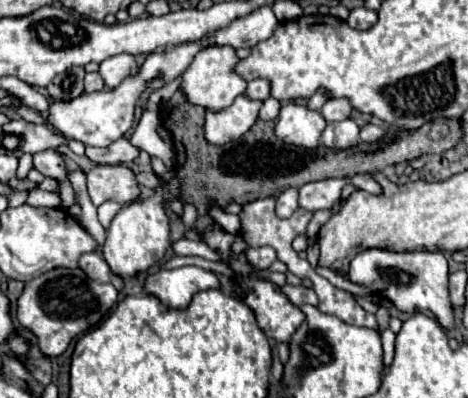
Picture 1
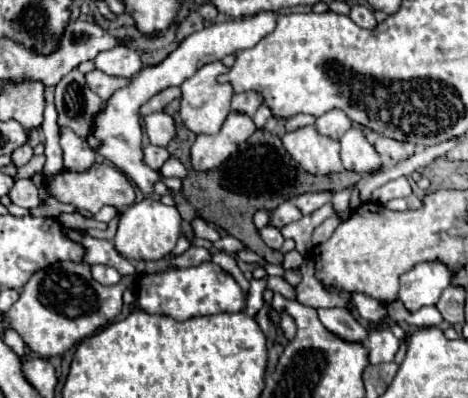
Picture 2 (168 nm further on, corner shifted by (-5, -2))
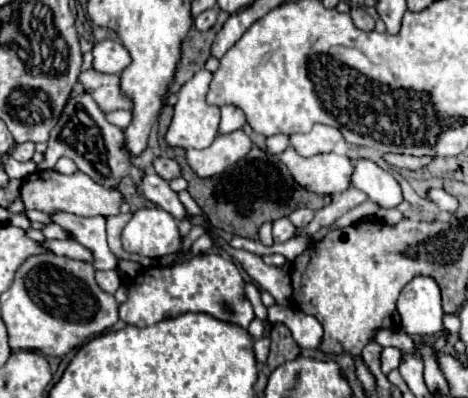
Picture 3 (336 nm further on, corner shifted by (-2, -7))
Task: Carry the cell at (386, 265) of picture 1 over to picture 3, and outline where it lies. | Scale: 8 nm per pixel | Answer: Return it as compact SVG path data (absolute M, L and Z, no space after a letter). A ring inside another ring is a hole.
M414 276L402 288L396 307L408 336L434 336L442 330L440 286L434 278Z

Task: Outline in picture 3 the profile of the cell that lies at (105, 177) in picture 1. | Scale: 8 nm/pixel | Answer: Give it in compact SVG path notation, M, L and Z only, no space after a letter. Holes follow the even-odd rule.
M38 170L24 178L20 188L20 198L26 206L26 210L40 210L44 214L52 214L56 210L72 212L76 216L112 216L120 212L120 204L124 202L124 196L116 188L106 188L98 182L94 182L84 172L74 172L70 176L60 174L56 170Z

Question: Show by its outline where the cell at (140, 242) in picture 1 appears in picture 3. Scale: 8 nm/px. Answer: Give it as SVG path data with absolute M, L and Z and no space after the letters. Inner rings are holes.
M154 206L140 208L122 230L122 246L126 252L160 258L180 248L180 234L172 214Z

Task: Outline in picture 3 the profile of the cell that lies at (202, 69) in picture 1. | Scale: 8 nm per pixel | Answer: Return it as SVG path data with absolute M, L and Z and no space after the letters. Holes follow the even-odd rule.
M202 68L194 74L192 80L188 80L180 88L178 102L174 106L174 118L166 132L166 142L170 146L180 146L180 148L188 150L188 148L208 148L214 142L214 138L218 134L218 124L220 124L220 106L206 102L206 92L208 92L210 80L212 80L212 72Z

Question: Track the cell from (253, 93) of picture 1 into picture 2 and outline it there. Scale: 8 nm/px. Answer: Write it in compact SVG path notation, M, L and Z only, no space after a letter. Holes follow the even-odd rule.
M253 91L249 93L239 93L239 95L233 95L233 101L231 101L231 111L235 113L245 113L249 117L255 115L255 111L259 109L261 105L261 97Z

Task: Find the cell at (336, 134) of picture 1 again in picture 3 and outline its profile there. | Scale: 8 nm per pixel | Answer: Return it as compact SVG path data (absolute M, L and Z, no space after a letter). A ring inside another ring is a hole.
M368 158L354 162L354 174L350 182L354 188L366 192L368 198L378 202L382 208L394 208L402 202L400 184L396 178Z

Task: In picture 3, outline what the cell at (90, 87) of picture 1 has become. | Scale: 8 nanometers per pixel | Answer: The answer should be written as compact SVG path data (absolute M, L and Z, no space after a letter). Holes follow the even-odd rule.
M90 68L86 72L80 72L78 82L96 100L96 104L104 112L132 108L132 100L120 88L120 76L102 74L102 72L96 72Z

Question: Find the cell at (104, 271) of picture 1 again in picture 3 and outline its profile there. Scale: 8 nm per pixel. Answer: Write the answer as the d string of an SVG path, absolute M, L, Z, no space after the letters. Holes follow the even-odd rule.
M96 270L96 282L104 292L114 294L120 286L120 278L114 270Z

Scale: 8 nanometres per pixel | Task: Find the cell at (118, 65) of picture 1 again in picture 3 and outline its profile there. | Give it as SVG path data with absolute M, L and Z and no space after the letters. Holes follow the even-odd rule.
M102 40L94 44L94 62L92 68L102 74L122 74L124 68L132 62L130 52L114 40Z

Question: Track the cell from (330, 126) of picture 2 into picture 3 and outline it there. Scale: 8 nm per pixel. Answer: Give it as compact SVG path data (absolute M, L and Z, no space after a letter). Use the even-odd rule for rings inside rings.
M316 124L310 132L306 134L292 134L290 136L290 146L296 148L300 156L314 156L320 152L332 152L336 142L342 140L342 132L334 126L326 124Z

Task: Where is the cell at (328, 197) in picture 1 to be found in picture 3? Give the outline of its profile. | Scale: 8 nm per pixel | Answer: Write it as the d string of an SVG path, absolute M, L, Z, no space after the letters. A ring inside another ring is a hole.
M298 208L298 210L294 210L290 214L290 220L294 222L294 226L302 228L304 224L308 224L312 220L312 216L314 216L314 210L310 210L310 208Z

